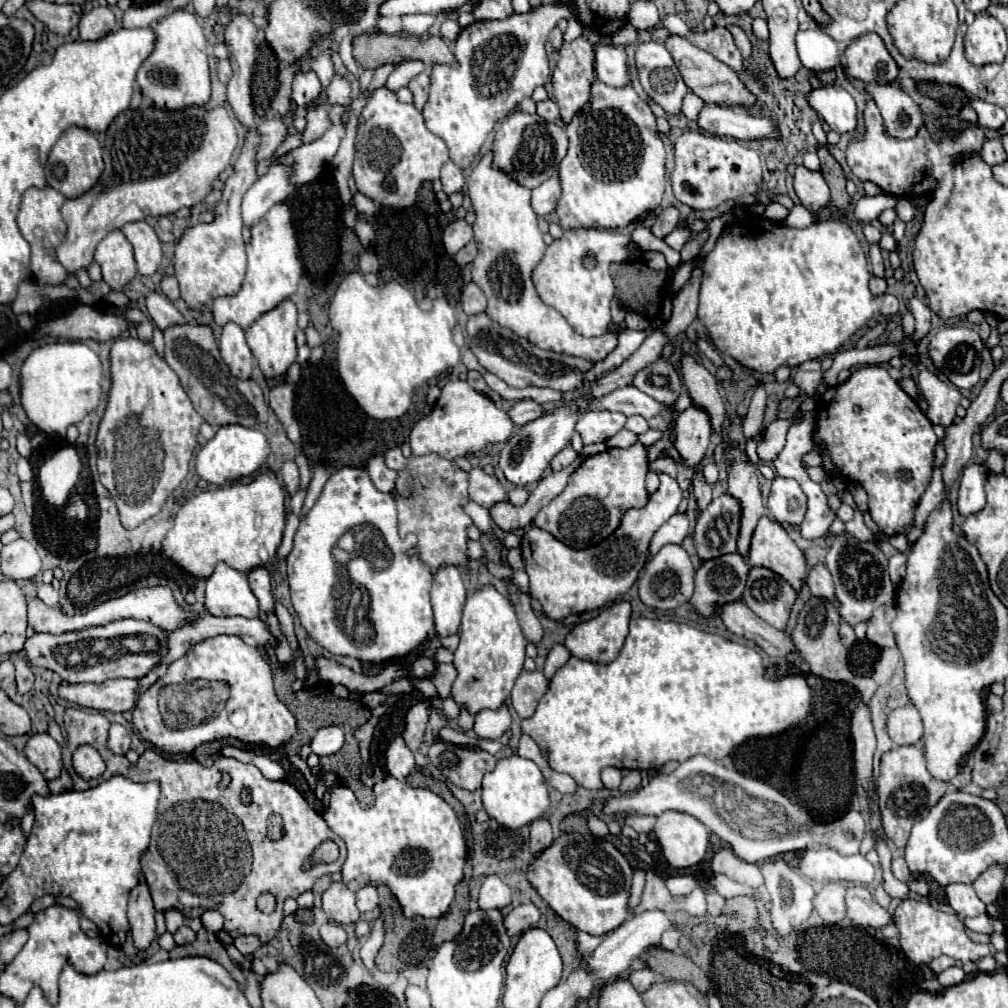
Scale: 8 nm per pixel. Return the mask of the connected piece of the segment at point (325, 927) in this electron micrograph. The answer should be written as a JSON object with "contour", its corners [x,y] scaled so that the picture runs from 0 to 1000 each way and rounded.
{"contour":[[[322,915],[316,919],[316,927],[324,938],[338,938],[344,933],[342,923],[332,915]]]}

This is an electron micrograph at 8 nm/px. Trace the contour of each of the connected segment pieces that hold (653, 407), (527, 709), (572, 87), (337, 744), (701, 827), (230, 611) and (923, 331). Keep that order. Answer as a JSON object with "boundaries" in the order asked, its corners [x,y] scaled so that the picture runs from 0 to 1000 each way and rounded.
{"boundaries":[[[[622,383],[622,385],[612,385],[610,389],[604,389],[594,397],[586,397],[582,407],[606,407],[606,409],[618,409],[620,413],[634,411],[644,417],[658,407],[658,401],[634,389],[630,383]]],[[[519,665],[515,669],[515,673],[511,675],[509,688],[507,688],[507,696],[509,696],[509,702],[513,704],[513,708],[517,712],[525,712],[531,706],[533,696],[543,687],[543,683],[545,683],[545,675],[541,671],[537,671],[537,667]]],[[[574,36],[568,42],[561,42],[555,50],[555,62],[549,69],[549,95],[557,107],[559,121],[566,121],[584,99],[590,79],[588,48],[590,46],[580,36]]],[[[326,720],[326,722],[318,722],[313,732],[309,734],[309,744],[316,750],[322,748],[332,748],[336,746],[340,740],[340,724],[336,720]]],[[[666,804],[656,808],[648,825],[658,849],[670,861],[693,857],[703,839],[701,819],[680,806]]],[[[219,558],[205,573],[203,605],[211,611],[255,613],[257,597],[247,583],[245,571]]],[[[904,296],[902,302],[904,302],[904,310],[908,313],[908,329],[900,337],[910,343],[920,333],[920,329],[924,325],[924,308],[910,296]]]]}

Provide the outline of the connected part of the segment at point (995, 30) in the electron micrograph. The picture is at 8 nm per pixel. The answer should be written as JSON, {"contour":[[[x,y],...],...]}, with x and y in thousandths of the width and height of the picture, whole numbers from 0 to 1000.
{"contour":[[[973,12],[959,26],[957,56],[967,65],[995,62],[999,54],[999,36],[991,20]]]}

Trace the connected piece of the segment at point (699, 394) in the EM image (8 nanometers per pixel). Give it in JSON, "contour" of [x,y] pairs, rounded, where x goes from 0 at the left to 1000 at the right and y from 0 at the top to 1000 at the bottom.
{"contour":[[[678,353],[678,379],[682,383],[682,389],[686,391],[689,403],[699,405],[705,413],[705,421],[709,429],[715,429],[719,419],[719,401],[711,389],[709,375],[691,361],[686,353]]]}

